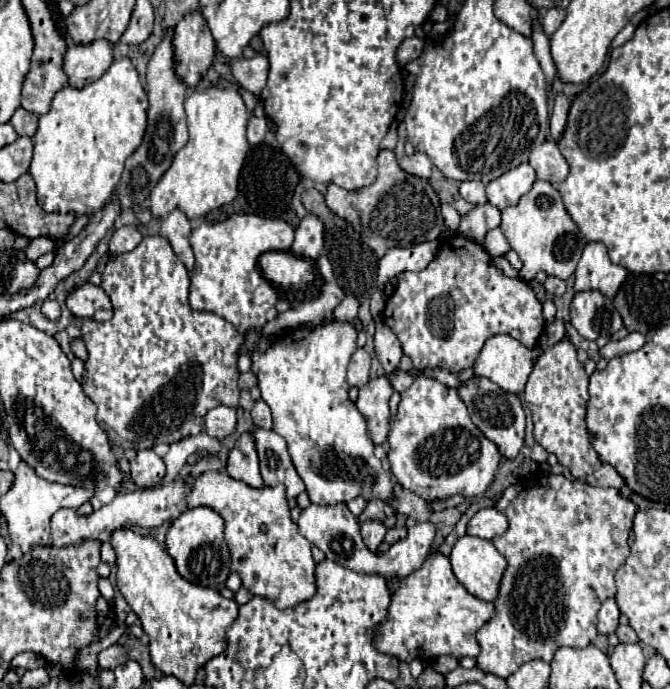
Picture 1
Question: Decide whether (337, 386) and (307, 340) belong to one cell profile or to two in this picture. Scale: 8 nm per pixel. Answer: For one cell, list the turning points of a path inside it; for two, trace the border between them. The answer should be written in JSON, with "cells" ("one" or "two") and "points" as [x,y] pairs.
{"cells":"one","points":[[332,369]]}

